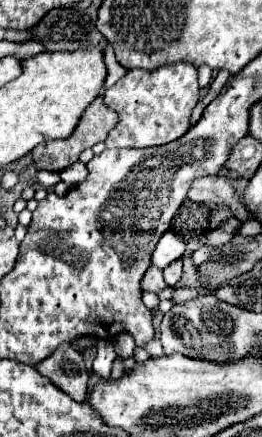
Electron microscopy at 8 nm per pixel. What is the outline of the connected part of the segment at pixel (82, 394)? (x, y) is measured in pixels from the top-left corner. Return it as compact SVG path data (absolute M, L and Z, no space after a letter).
M63 343L57 351L37 365L37 371L51 379L61 391L65 391L75 401L87 399L87 381L89 373L85 369L83 357L79 351L71 347L71 343Z

